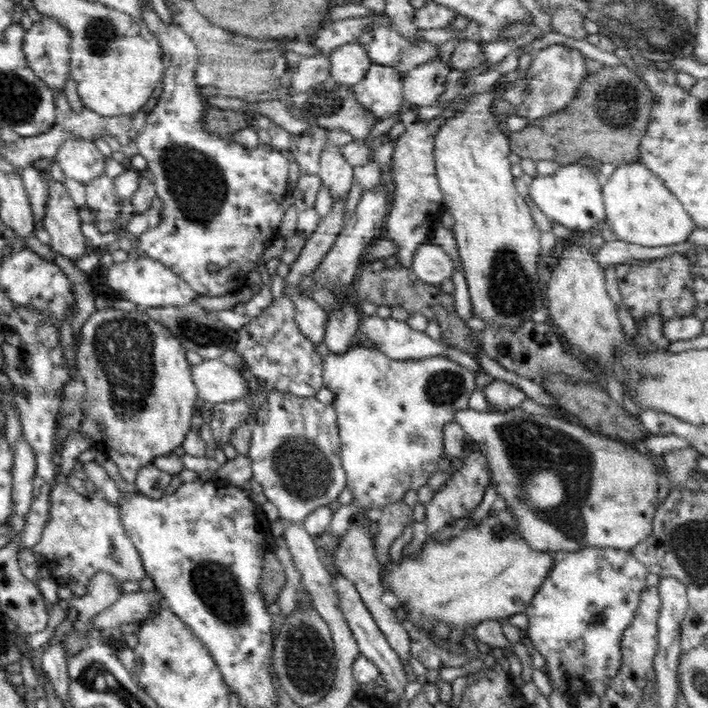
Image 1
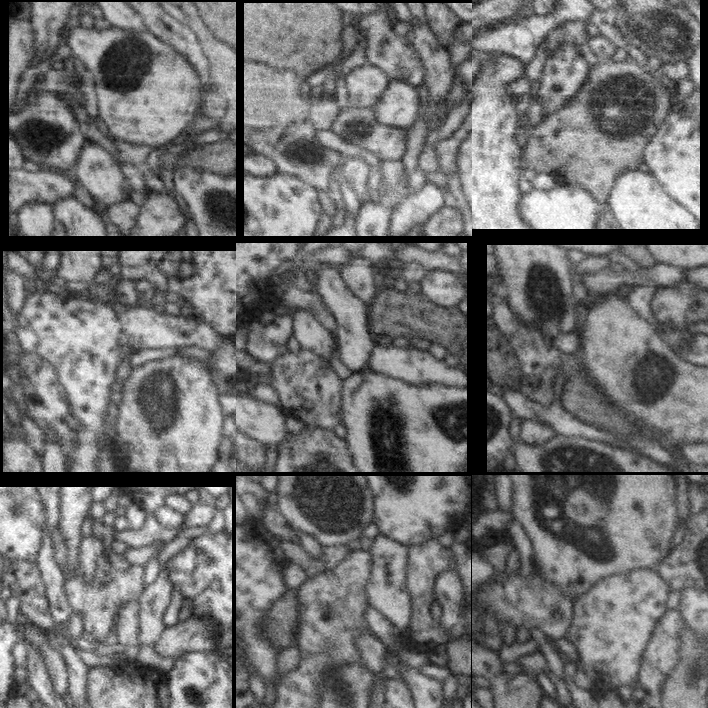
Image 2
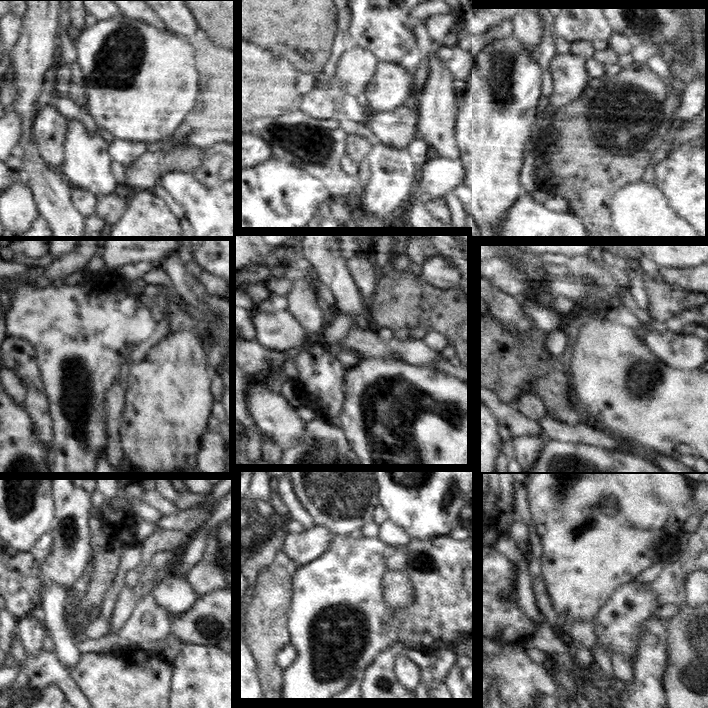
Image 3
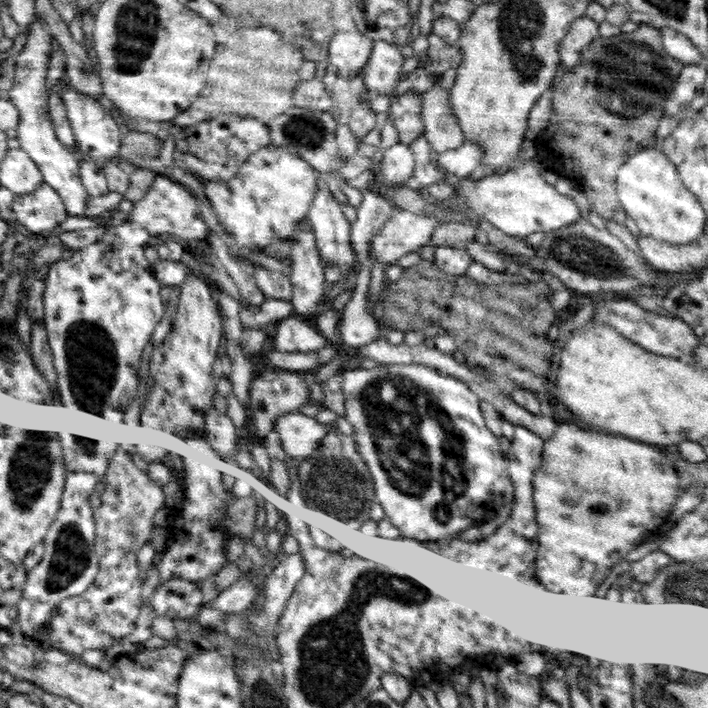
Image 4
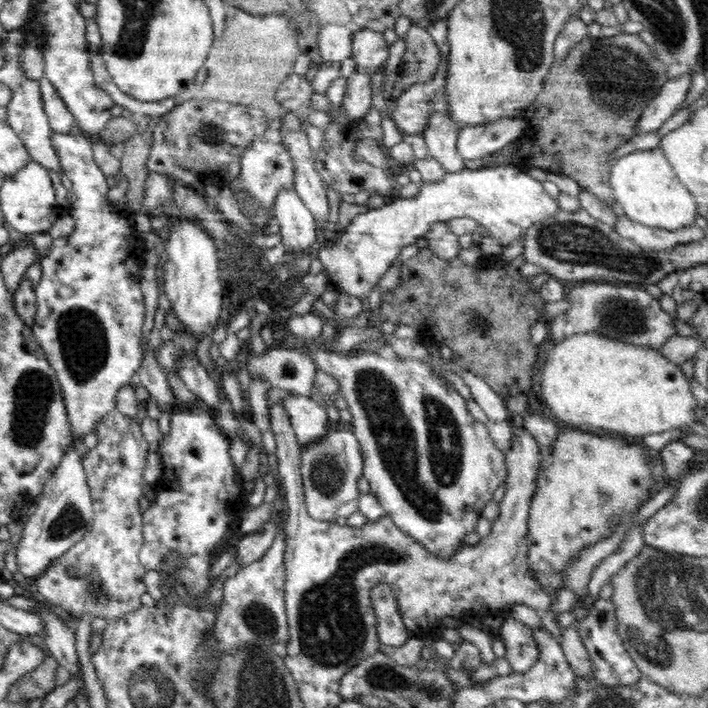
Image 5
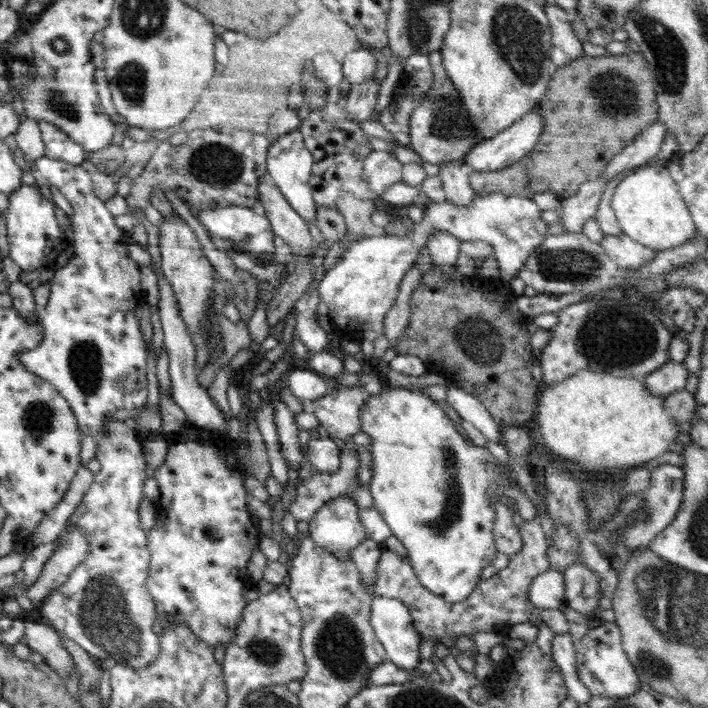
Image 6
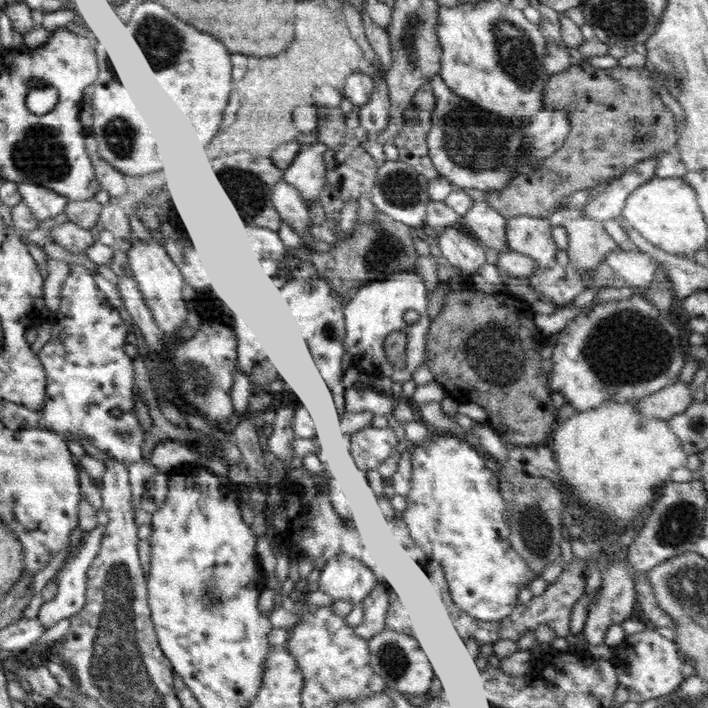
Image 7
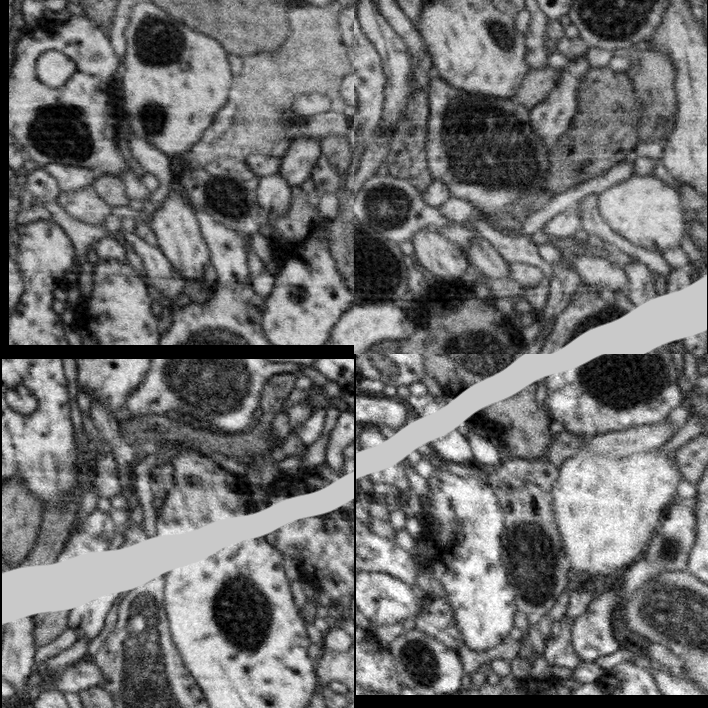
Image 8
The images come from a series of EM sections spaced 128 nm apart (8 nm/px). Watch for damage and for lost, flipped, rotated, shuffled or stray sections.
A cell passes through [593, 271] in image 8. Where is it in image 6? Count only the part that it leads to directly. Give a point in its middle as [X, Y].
[626, 252]

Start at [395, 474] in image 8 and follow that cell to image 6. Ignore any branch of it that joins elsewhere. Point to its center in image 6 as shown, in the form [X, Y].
[339, 413]

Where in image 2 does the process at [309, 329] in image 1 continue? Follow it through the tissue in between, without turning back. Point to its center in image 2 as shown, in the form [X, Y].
[309, 333]

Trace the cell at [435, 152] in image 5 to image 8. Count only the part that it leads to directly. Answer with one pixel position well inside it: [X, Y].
[481, 255]

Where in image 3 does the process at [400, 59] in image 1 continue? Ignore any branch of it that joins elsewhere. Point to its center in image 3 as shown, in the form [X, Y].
[380, 22]

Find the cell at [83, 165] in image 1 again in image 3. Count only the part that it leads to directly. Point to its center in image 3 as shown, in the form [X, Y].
[87, 166]

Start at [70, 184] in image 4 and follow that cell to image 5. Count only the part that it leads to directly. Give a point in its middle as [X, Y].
[27, 117]

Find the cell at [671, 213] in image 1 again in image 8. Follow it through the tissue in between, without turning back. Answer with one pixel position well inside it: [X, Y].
[642, 208]

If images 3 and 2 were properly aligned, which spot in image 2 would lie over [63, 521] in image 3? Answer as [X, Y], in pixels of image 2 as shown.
[63, 529]

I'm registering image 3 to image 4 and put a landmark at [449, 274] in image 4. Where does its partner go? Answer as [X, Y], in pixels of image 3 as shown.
[439, 282]

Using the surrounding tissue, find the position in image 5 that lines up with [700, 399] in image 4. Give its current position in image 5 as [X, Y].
[693, 386]

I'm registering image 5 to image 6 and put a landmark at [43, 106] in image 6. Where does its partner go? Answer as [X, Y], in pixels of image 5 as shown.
[43, 74]

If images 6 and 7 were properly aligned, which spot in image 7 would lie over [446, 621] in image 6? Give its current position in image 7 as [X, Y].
[487, 639]

